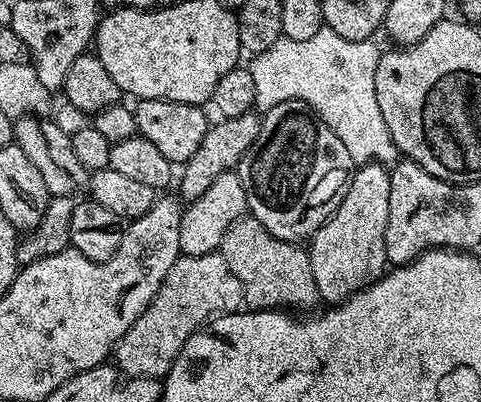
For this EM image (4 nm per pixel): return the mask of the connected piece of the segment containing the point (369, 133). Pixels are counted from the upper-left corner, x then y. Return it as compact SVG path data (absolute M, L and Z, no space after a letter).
M326 26L317 30L313 38L305 38L305 42L282 35L269 50L250 57L255 108L266 110L285 102L289 98L287 80L311 80L315 89L309 95L310 111L325 121L341 142L345 142L345 150L349 150L356 165L372 162L394 165L401 153L385 126L385 118L381 118L381 106L377 106L375 79L381 48L375 43L374 39L341 38L341 34Z

